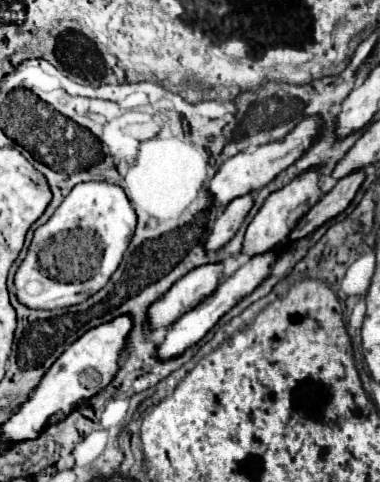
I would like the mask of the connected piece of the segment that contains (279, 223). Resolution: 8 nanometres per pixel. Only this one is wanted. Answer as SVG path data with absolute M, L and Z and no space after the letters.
M308 169L306 173L302 173L300 177L296 177L290 185L286 185L284 189L272 193L262 209L256 213L256 217L250 221L246 235L244 235L244 243L242 243L242 253L248 257L256 257L260 253L266 253L270 249L274 249L276 245L280 245L284 241L284 237L288 237L288 233L298 225L298 221L304 217L304 213L308 213L308 209L312 209L312 205L316 205L316 201L322 197L320 191L320 175L316 169Z

